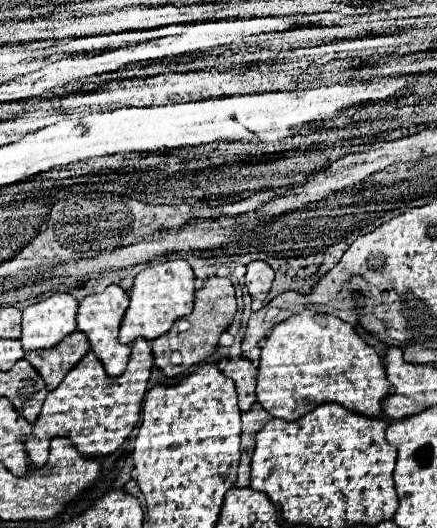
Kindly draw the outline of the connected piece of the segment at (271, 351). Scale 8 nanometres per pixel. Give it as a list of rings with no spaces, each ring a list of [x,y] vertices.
[[[311,310],[299,312],[285,322],[271,328],[271,334],[263,340],[259,374],[257,374],[257,402],[275,418],[297,420],[305,412],[311,412],[317,404],[339,402],[353,412],[367,416],[381,416],[381,400],[389,392],[385,366],[381,356],[355,332],[353,326],[345,324],[337,316],[317,314]]]

